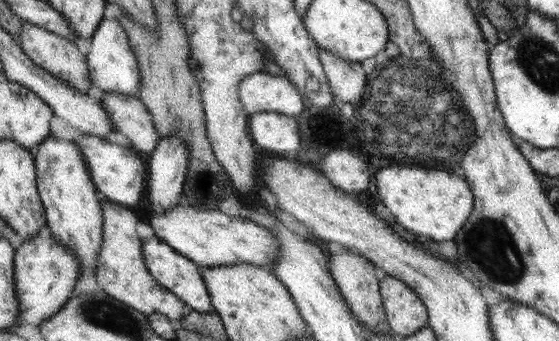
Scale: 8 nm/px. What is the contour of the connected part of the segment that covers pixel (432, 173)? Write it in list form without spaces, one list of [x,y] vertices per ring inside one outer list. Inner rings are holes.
[[[390,166],[376,174],[380,207],[402,230],[434,242],[454,241],[474,208],[474,192],[465,178],[438,169]]]

